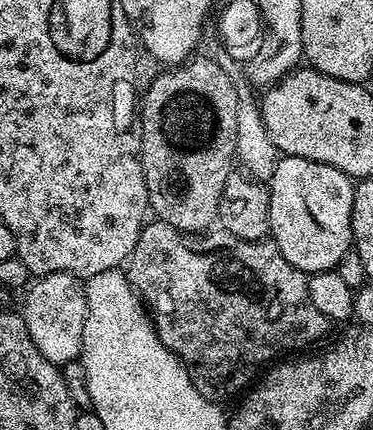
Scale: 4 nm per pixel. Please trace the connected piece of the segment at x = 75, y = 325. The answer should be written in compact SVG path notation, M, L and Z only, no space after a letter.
M47 273L37 278L29 289L22 314L37 350L49 362L59 367L79 358L87 313L86 295L81 282L70 273Z

